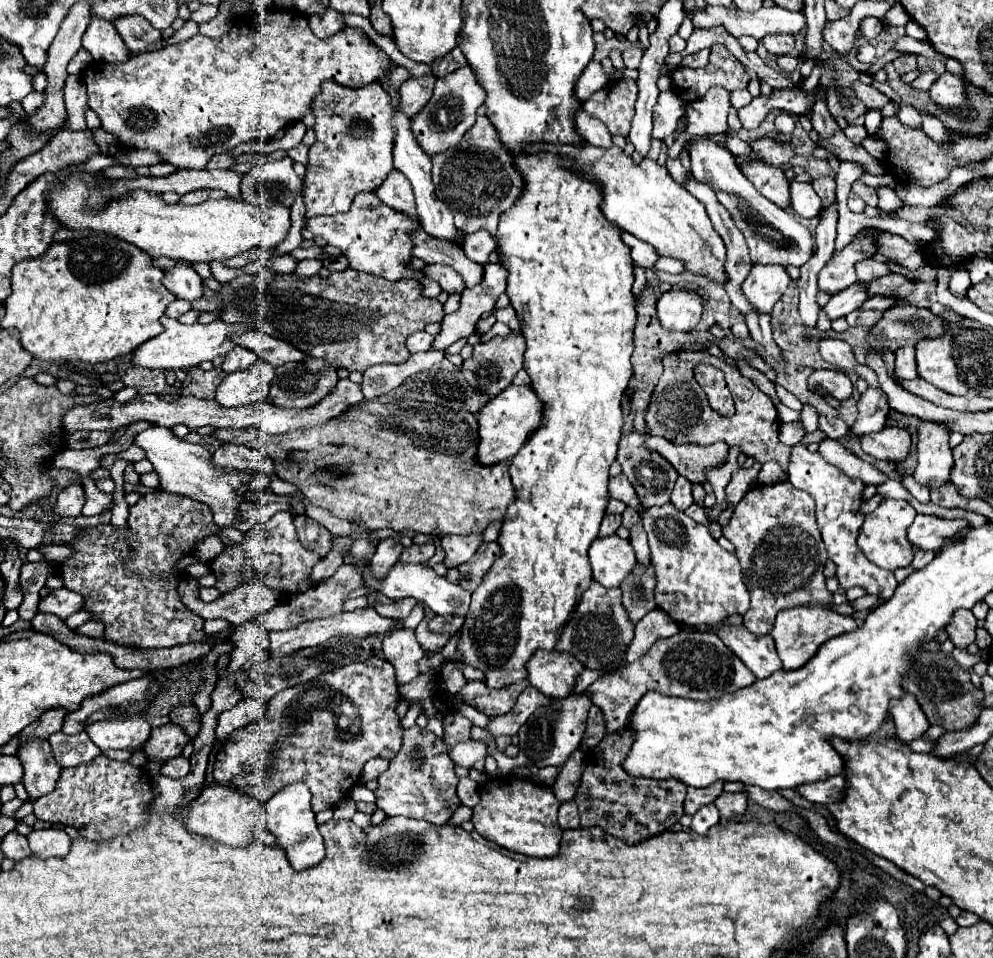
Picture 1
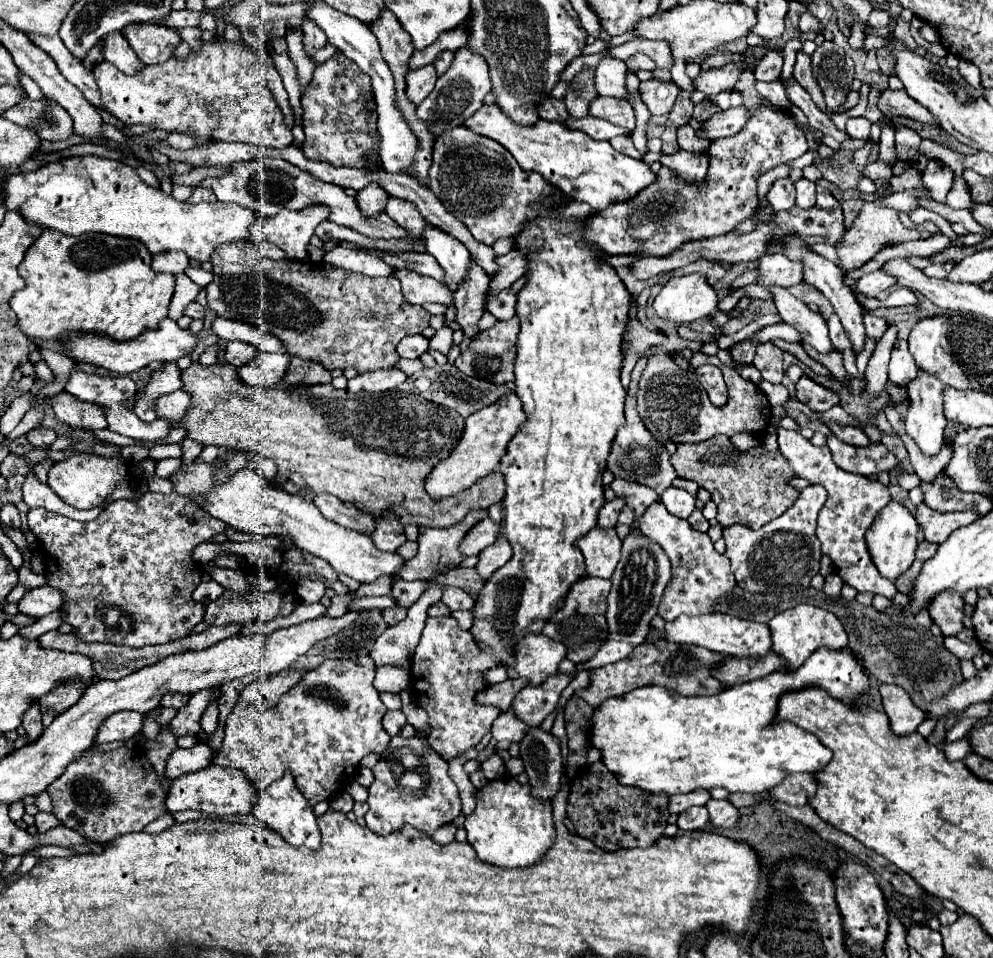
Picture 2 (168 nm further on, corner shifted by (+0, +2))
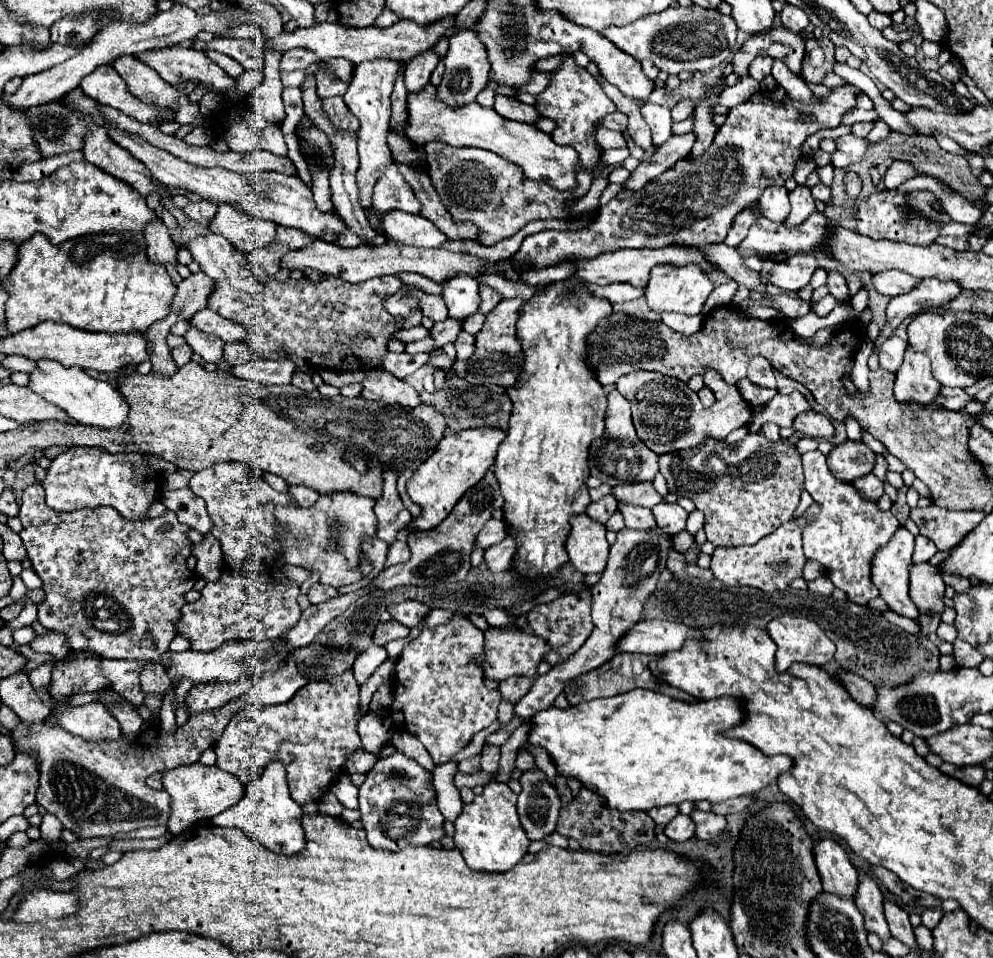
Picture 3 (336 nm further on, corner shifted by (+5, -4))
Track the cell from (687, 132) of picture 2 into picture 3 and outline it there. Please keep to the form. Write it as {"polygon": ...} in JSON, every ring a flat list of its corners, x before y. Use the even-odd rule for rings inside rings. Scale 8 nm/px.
{"polygon":[[641,102,641,116,651,126,653,132,653,144,661,146,671,138,671,112,669,108,663,108,653,102]]}

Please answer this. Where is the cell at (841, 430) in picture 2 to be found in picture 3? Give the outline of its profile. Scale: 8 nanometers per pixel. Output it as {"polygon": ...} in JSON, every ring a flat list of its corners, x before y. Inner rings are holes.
{"polygon":[[807,410,795,418,793,428,805,436,811,438,831,438,833,436,833,424,829,422,827,416,817,414,815,410]]}

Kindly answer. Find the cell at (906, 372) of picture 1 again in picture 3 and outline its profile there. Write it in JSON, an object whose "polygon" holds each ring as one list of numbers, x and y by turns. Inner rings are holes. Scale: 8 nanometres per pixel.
{"polygon":[[891,336,885,342,881,342,877,346,877,356,879,356,879,366,889,370,889,372,897,372,901,362,903,362,903,354,905,354,907,342,901,340,899,336]]}

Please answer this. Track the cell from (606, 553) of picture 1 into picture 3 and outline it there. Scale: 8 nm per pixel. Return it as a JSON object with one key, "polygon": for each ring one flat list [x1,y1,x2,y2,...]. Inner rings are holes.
{"polygon":[[587,514,571,516,571,534,565,542,569,562,583,574,603,572,609,556,605,526,587,518]]}

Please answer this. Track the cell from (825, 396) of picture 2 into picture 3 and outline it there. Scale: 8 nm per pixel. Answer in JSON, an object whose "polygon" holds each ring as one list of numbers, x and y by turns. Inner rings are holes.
{"polygon":[[791,392,789,396,777,394,775,398,771,398,771,402,767,402,763,406,761,412,753,412,747,428,749,428,749,432,759,432,761,426,765,426,767,422,775,422,779,428,793,426,795,416,799,412,809,410,809,408,811,406,807,404,807,400,799,392]]}

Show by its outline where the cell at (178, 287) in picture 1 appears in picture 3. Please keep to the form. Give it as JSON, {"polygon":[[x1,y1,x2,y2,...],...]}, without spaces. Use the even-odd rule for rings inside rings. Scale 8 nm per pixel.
{"polygon":[[151,222,147,230,143,230,145,240,147,240,147,258,157,264,167,264,175,262,177,258,177,248,171,242,171,236,167,234,165,224,161,222]]}

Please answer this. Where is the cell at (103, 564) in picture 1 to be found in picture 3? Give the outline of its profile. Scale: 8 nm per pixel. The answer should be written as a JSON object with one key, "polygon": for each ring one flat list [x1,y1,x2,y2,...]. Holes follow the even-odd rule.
{"polygon":[[31,484,23,492,19,518,23,530,19,532,27,556,33,564,33,570,43,580,43,602,37,604,37,620,49,628,63,632,69,640,71,650,75,652,95,652,103,658,113,660,155,660,159,662,163,652,169,650,169,642,175,638,175,624,185,606,183,594,193,588,197,574,187,570,185,560,191,556,191,540,187,538,189,526,181,524,175,512,165,512,159,518,147,518,131,522,121,518,117,510,109,506,101,508,83,508,75,512,55,512,45,504,45,492,41,484],[103,594,115,600,111,614,121,616,121,628,117,632,105,632,95,626,95,622,85,614,85,600,89,596]]}

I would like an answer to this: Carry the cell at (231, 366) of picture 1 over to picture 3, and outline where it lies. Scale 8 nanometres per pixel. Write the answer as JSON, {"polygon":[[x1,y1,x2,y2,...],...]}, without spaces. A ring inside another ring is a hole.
{"polygon":[[233,342,233,344,225,344,225,352,223,352,223,358,227,358,227,362,231,366,237,366,237,364,245,364,249,358,253,356,253,350,251,350,251,344,249,342]]}

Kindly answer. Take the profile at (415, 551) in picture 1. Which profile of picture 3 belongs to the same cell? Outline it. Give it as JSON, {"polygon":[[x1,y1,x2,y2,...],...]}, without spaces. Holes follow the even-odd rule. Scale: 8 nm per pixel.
{"polygon":[[401,532,399,538,393,544,389,544,389,552,387,552,385,566,393,566,393,564,399,564,399,562,407,562,409,554,411,552,409,552,409,546,405,542,405,534]]}

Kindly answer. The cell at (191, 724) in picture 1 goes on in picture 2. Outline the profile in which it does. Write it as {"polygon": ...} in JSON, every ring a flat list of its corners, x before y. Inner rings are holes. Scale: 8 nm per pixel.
{"polygon":[[168,694,168,696,164,696,160,700,160,706,164,706,164,708,170,706,170,708,180,710,180,708,184,708,188,704,188,700,190,700,190,696,184,696,184,694]]}

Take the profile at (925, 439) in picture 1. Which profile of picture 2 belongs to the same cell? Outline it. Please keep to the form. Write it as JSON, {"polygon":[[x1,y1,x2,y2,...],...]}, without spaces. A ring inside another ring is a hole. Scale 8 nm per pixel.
{"polygon":[[926,372,908,384,910,408,906,416,906,434,918,444,924,456,936,456,944,446,946,416,942,412,944,384]]}

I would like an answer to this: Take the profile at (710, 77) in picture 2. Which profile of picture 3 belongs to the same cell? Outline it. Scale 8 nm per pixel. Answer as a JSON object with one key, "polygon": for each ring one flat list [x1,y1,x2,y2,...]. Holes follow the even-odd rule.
{"polygon":[[777,28,767,30,767,34,755,34,751,36,733,56,733,72,737,76,745,76,749,70,751,60,758,56,767,55,777,58,789,66,793,72,801,72,801,62,805,56,805,42,799,34,787,30,787,28]]}

